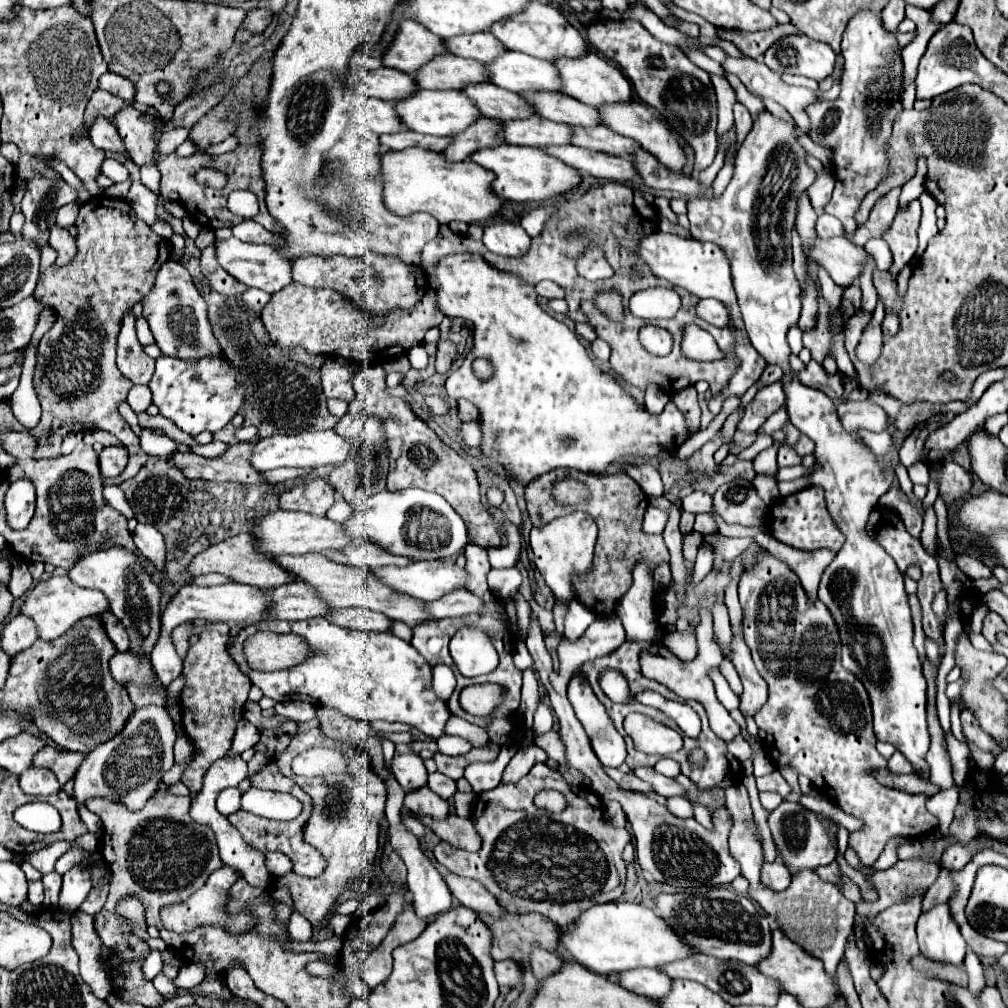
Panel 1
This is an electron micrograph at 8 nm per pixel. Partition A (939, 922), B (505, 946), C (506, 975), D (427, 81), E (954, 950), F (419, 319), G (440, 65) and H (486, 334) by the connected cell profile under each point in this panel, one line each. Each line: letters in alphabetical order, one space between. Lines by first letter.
A E
B
C
D G
F
H

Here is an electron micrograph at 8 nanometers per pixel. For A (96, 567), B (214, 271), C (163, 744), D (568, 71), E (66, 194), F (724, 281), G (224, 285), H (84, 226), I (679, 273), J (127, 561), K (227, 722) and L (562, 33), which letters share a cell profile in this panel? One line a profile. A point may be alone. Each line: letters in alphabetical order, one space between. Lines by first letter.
A J
B G
C
D
E
F I
H
K
L

